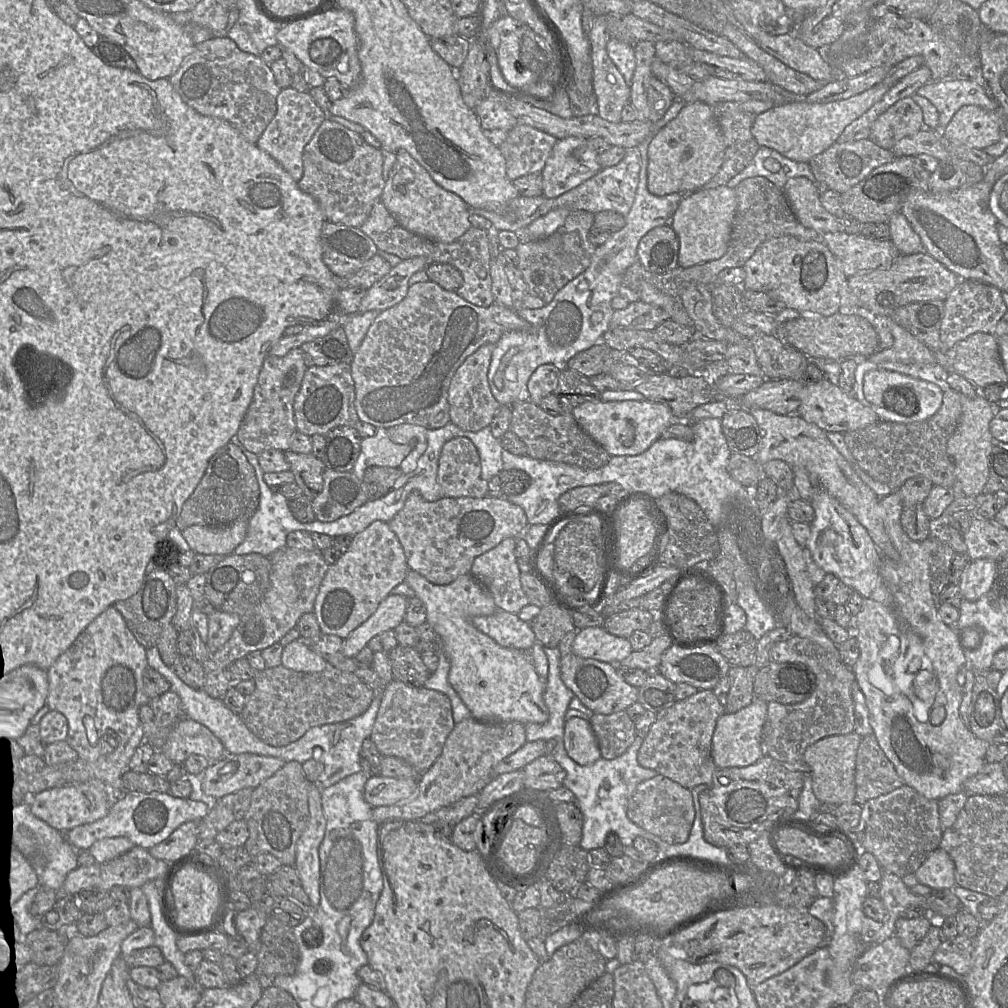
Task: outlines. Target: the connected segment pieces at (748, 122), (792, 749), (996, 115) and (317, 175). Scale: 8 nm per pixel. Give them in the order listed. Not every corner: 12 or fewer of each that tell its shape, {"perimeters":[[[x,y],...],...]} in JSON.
{"perimeters":[[[742,102],[713,107],[725,140],[723,163],[700,189],[726,186],[753,160],[756,115]],[[797,635],[774,662],[802,663],[816,688],[768,703],[762,755],[810,774],[808,746],[854,731],[853,669]],[[962,106],[943,130],[951,143],[983,150],[1004,130],[999,110]],[[325,119],[298,187],[360,228],[385,186],[381,149]]]}

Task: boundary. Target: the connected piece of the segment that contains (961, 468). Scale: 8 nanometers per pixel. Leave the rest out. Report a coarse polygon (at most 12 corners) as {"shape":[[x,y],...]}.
{"shape":[[961,394],[947,453],[965,496],[988,479],[996,406]]}

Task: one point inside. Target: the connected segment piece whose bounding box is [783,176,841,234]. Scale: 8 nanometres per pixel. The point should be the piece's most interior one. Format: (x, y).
(802, 195)

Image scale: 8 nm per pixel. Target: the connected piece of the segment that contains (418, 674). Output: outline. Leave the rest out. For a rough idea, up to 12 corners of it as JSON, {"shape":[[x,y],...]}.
{"shape":[[415,648],[388,655],[394,680],[423,687],[431,672]]}

